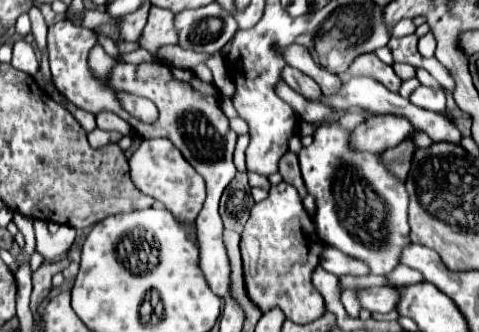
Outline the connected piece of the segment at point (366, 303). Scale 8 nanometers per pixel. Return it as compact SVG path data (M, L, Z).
M374 286L374 288L364 288L364 290L358 290L358 302L360 302L360 308L368 310L370 314L374 312L390 312L396 308L396 302L398 302L398 292L396 288L390 288L390 286Z

